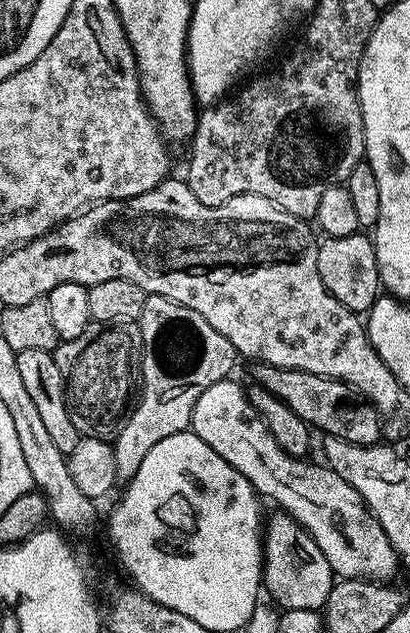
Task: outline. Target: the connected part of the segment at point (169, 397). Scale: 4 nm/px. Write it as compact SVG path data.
M147 296L142 317L137 321L138 330L142 336L142 351L140 354L140 396L137 405L130 410L123 420L112 442L114 458L116 459L116 475L119 482L131 481L140 471L140 463L144 463L144 455L160 443L160 439L168 439L168 435L185 433L190 429L192 407L196 407L196 399L212 387L212 383L220 383L231 376L236 362L236 354L232 343L204 319L204 315L196 315L192 307L184 307L167 297Z

